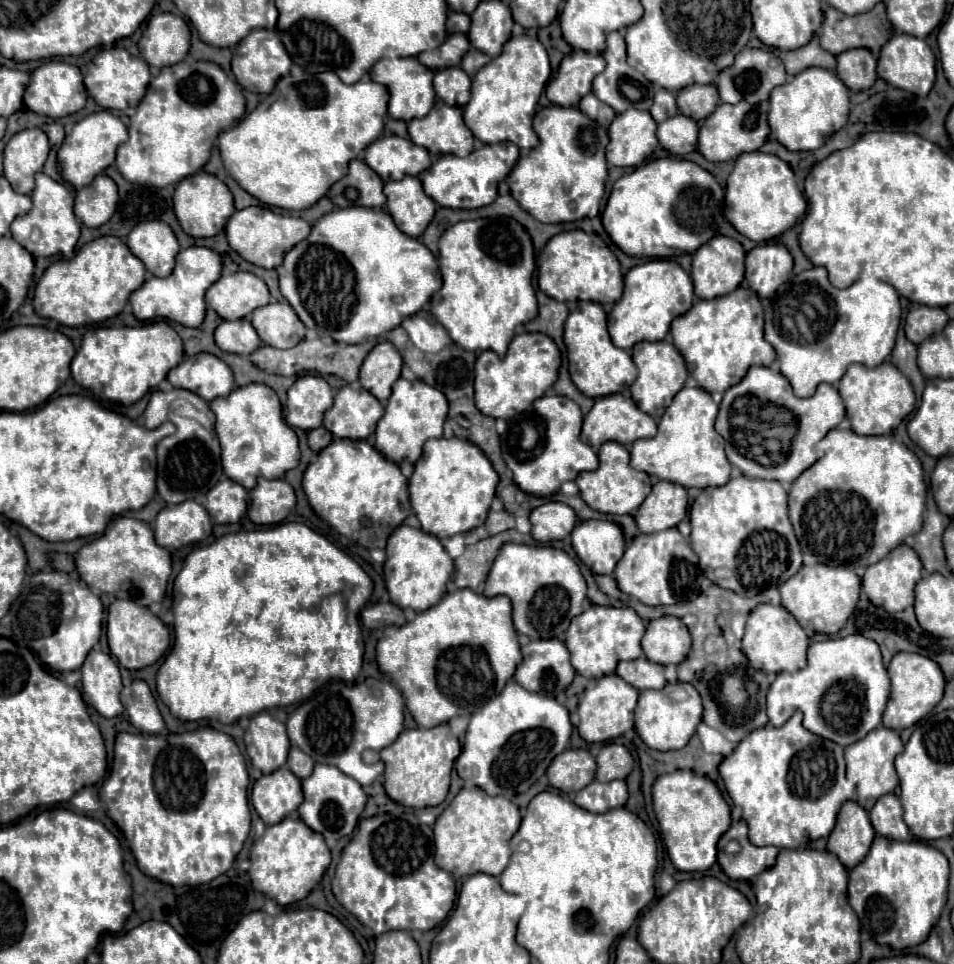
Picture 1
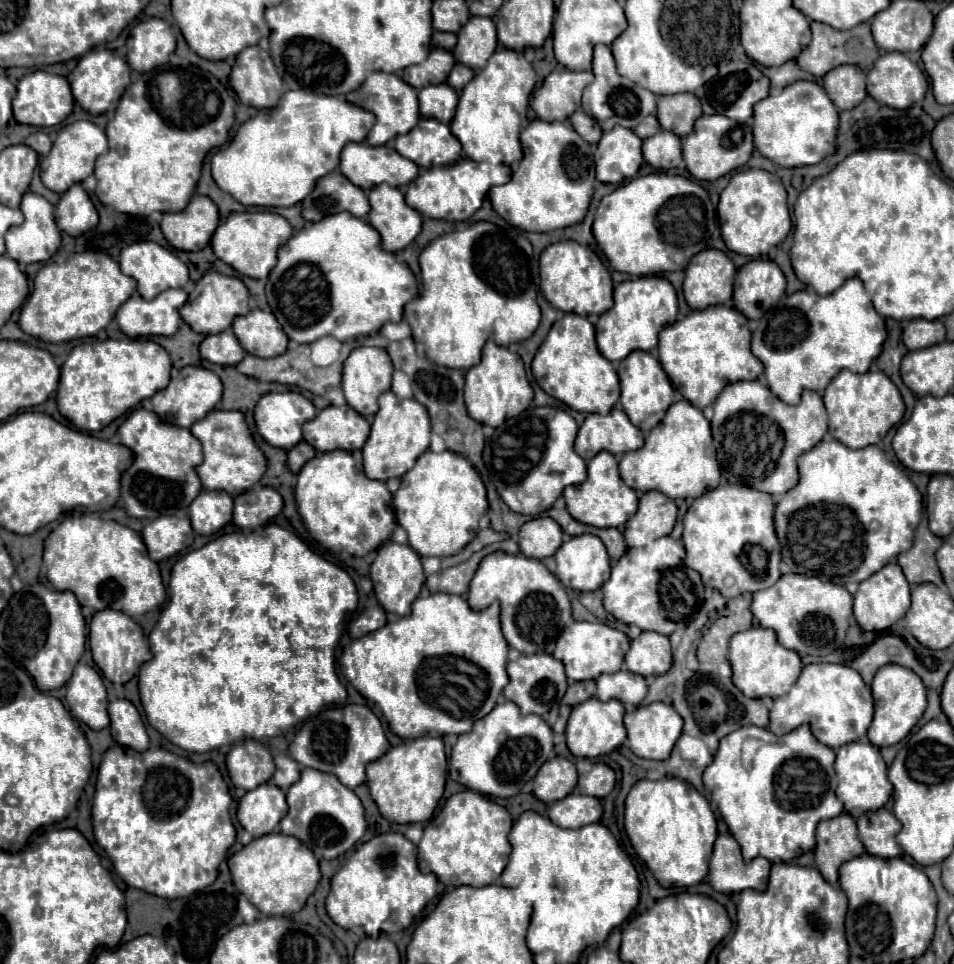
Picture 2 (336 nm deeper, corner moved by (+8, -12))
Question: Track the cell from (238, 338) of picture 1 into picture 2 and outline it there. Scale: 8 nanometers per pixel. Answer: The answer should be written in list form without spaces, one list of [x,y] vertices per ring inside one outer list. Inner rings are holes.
[[[232,330],[206,336],[200,344],[200,356],[212,364],[224,364],[224,366],[234,366],[238,360],[244,356],[244,348],[238,344],[236,336]]]

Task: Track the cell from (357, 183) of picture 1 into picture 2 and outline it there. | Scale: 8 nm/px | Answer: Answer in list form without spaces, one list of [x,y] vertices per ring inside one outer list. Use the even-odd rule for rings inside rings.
[[[334,170],[318,180],[314,192],[302,200],[302,216],[308,222],[318,222],[330,214],[350,212],[352,216],[364,218],[370,212],[370,202],[362,188],[354,186],[342,172]]]

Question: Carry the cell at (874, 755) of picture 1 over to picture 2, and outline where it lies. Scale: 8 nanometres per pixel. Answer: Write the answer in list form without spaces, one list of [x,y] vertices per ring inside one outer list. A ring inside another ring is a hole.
[[[856,740],[836,750],[836,778],[838,778],[836,796],[842,800],[844,812],[854,818],[862,816],[868,810],[882,808],[892,794],[892,784],[886,776],[886,764],[878,748],[868,740]]]

